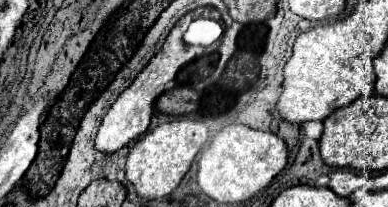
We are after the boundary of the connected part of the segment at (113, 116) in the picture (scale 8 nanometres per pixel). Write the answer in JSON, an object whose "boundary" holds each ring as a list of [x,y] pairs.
{"boundary":[[[183,17],[177,21],[175,29],[171,29],[171,33],[167,35],[161,51],[149,61],[149,65],[135,77],[135,81],[117,97],[117,101],[107,111],[107,115],[99,127],[99,133],[95,137],[95,147],[99,153],[113,155],[119,149],[127,147],[137,137],[141,137],[149,129],[149,123],[153,117],[153,103],[163,93],[165,85],[175,79],[177,71],[183,65],[191,63],[195,57],[201,57],[207,51],[207,49],[197,49],[197,47],[183,47],[181,37],[183,37]]]}

